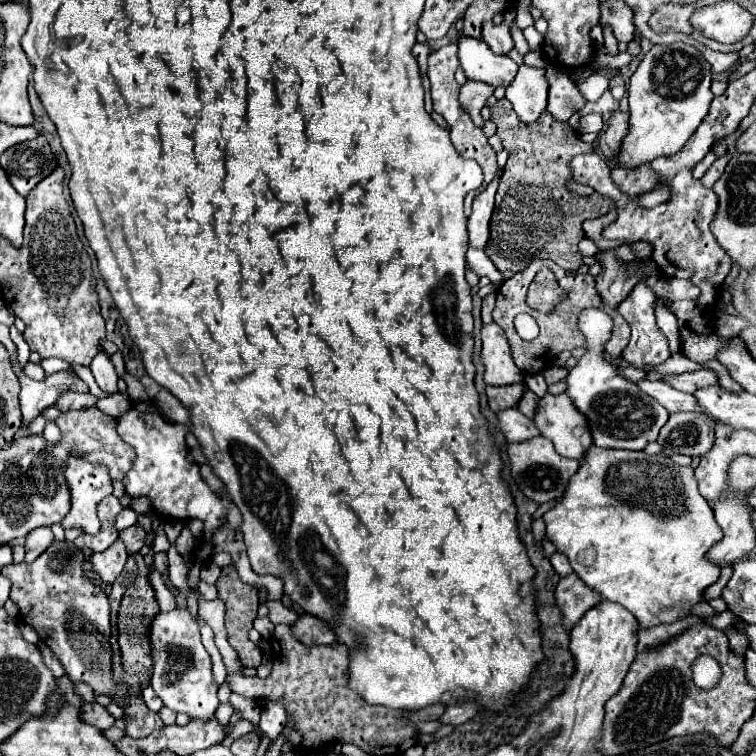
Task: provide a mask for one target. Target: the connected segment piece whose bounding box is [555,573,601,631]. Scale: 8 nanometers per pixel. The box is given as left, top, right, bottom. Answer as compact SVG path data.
M575 573L563 577L555 589L555 603L559 605L563 627L567 631L571 631L573 625L583 617L583 613L599 601L599 593L587 587Z

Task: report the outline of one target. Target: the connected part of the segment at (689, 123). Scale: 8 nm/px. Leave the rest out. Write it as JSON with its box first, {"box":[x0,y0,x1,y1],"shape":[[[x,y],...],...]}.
{"box":[617,41,711,167],"shape":[[[677,41],[669,45],[653,45],[643,57],[629,81],[629,135],[623,141],[623,151],[617,157],[621,167],[639,167],[659,155],[677,153],[685,141],[699,127],[709,111],[711,93],[711,65],[693,45]]]}

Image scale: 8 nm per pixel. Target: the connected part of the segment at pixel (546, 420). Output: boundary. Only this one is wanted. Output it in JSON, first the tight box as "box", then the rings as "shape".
{"box":[533,393,593,459],"shape":[[[565,393],[545,395],[539,401],[533,423],[563,457],[579,459],[583,457],[583,449],[593,443],[587,429],[587,419],[575,409]]]}

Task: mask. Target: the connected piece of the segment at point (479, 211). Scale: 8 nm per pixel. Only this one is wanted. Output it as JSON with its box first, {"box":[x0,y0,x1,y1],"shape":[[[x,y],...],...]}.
{"box":[469,179,497,249],"shape":[[[493,179],[491,185],[485,187],[475,199],[473,199],[473,213],[469,217],[469,245],[483,249],[487,245],[489,237],[489,219],[493,213],[493,197],[497,191],[497,181]]]}

